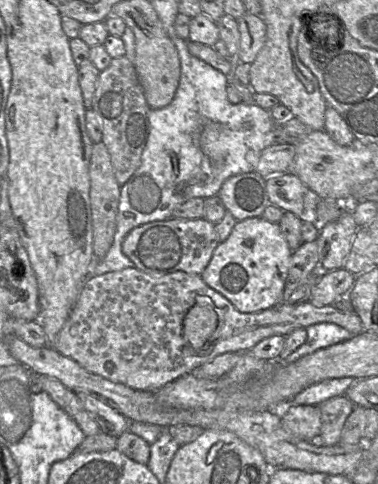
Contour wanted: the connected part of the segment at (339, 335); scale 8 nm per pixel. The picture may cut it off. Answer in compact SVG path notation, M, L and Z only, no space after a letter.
M330 322L315 323L305 329L307 332L306 341L281 363L293 363L319 349L349 340L353 336L347 329Z

